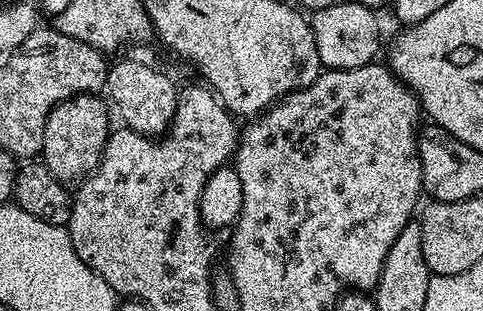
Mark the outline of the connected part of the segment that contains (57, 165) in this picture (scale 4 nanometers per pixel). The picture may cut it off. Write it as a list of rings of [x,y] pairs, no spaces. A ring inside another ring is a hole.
[[[78,93],[58,103],[49,113],[41,148],[43,164],[49,168],[51,175],[55,175],[55,179],[64,181],[66,186],[73,187],[84,181],[101,162],[101,152],[111,132],[111,109],[101,99],[92,93]]]

